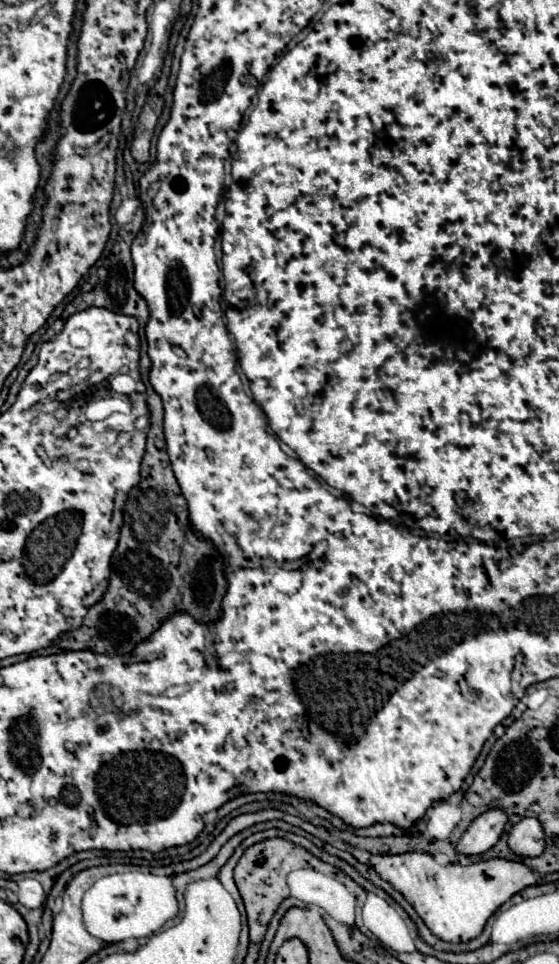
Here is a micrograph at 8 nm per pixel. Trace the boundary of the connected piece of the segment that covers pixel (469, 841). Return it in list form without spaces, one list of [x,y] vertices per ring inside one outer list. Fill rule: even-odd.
[[[491,809],[483,815],[479,815],[469,829],[465,831],[465,835],[461,837],[461,841],[457,843],[457,853],[461,855],[481,855],[487,849],[491,849],[507,823],[507,815],[499,809]]]

